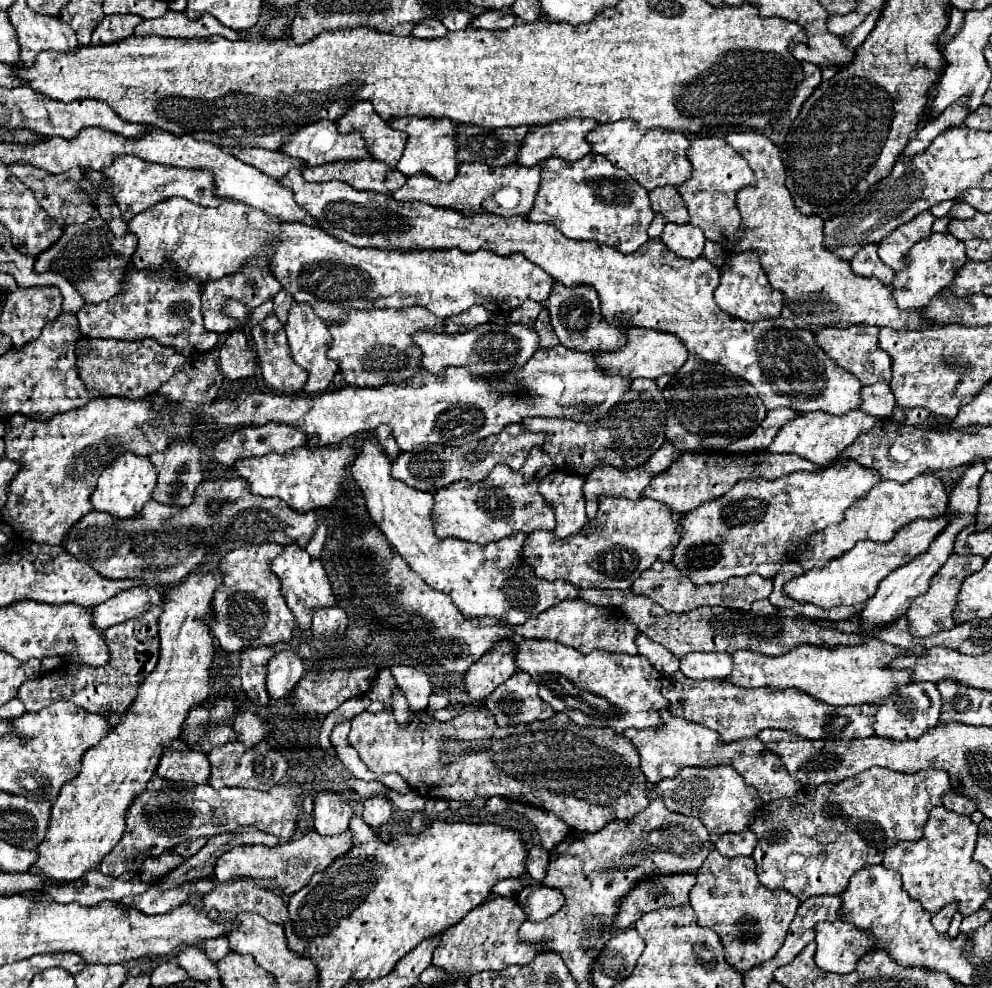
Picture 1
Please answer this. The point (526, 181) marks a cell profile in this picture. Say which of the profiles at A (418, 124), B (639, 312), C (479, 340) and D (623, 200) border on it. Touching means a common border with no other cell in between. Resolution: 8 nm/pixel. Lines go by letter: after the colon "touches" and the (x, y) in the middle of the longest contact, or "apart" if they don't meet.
A: touches (435, 178)
B: touches (457, 210)
C: apart
D: touches (536, 191)

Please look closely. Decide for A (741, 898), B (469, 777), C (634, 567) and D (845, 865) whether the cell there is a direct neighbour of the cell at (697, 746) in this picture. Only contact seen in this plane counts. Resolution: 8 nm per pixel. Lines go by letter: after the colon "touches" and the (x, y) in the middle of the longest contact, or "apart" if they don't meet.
A: apart
B: touches (638, 754)
C: apart
D: touches (784, 797)

